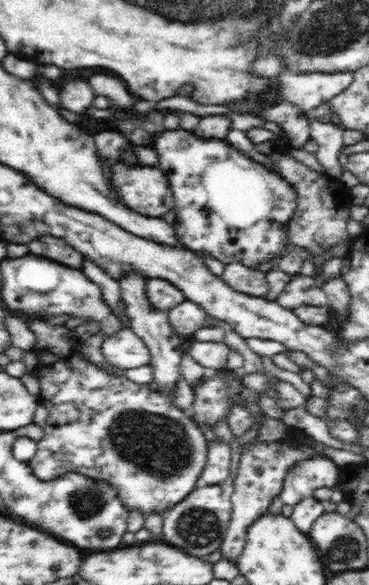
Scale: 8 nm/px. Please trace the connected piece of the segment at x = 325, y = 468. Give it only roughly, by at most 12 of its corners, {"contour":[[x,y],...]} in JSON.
{"contour":[[324,456],[301,461],[285,476],[284,505],[334,488],[340,469]]}

